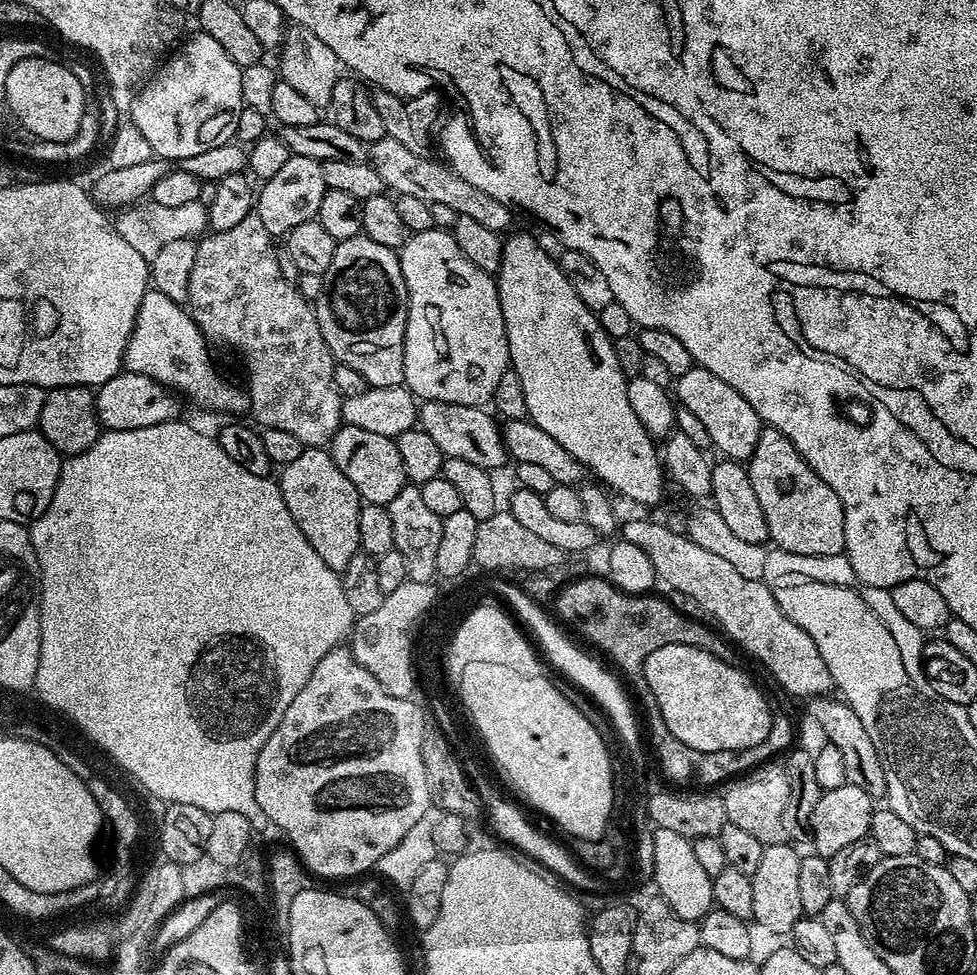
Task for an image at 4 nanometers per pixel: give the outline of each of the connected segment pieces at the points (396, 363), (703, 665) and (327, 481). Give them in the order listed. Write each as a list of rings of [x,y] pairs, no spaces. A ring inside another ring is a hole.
[[[358,235],[339,241],[334,258],[323,274],[322,294],[314,301],[318,326],[326,346],[332,351],[337,364],[345,364],[358,370],[366,378],[369,388],[398,387],[404,384],[404,339],[408,321],[408,291],[406,278],[402,278],[402,266],[397,249],[382,246],[374,238]]]
[[[658,646],[658,650],[654,650],[654,654],[650,654],[644,663],[644,681],[650,690],[650,694],[654,694],[654,702],[658,702],[658,710],[662,710],[663,728],[670,730],[670,734],[674,734],[674,738],[678,738],[678,742],[686,742],[686,746],[691,746],[694,750],[702,750],[703,752],[737,752],[738,750],[746,750],[750,746],[758,746],[758,742],[762,742],[762,738],[766,738],[766,734],[770,734],[774,717],[768,709],[768,700],[760,693],[760,688],[743,672],[740,668],[735,668],[735,663],[718,658],[714,654],[710,654],[706,650],[698,650],[694,646]]]
[[[305,447],[294,462],[283,465],[279,472],[278,483],[290,518],[298,522],[298,530],[306,534],[306,542],[314,546],[318,558],[322,558],[330,570],[343,574],[346,566],[350,566],[350,558],[360,551],[358,514],[362,501],[358,490],[354,490],[350,478],[334,466],[331,451],[324,448]]]

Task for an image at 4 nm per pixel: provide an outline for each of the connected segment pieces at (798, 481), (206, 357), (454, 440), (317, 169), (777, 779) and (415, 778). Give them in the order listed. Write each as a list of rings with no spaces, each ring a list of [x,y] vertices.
[[[765,427],[758,438],[758,446],[754,446],[754,454],[746,461],[748,477],[754,486],[754,494],[762,505],[762,514],[766,514],[768,539],[775,547],[786,550],[790,554],[806,554],[807,556],[839,556],[845,551],[846,530],[844,529],[844,503],[834,494],[822,478],[794,450],[794,442],[786,438],[776,428]]]
[[[149,290],[142,298],[142,306],[138,306],[134,330],[124,351],[124,368],[154,378],[154,382],[165,384],[185,401],[193,400],[200,408],[209,408],[212,412],[247,413],[250,408],[247,391],[243,387],[235,388],[216,373],[208,348],[209,341],[184,304]]]
[[[425,400],[419,405],[418,426],[438,445],[447,458],[466,458],[474,466],[497,470],[509,463],[508,450],[504,446],[504,434],[495,415],[484,413],[480,406],[458,406],[450,402]]]
[[[294,155],[279,168],[274,178],[263,181],[259,187],[254,210],[258,218],[262,218],[262,226],[266,226],[273,238],[283,238],[301,222],[315,220],[318,206],[322,206],[322,198],[328,193],[328,187],[322,178],[320,161]]]
[[[769,762],[736,777],[723,789],[724,805],[728,823],[747,830],[753,838],[758,838],[766,846],[783,844],[789,839],[784,829],[784,811],[789,811],[793,799],[792,783],[788,780],[788,772],[783,763]]]
[[[341,646],[330,650],[330,654],[326,654],[326,658],[322,658],[322,662],[318,662],[318,666],[314,666],[306,686],[302,686],[302,690],[298,690],[294,702],[290,702],[290,706],[286,706],[286,714],[282,714],[282,722],[278,722],[274,734],[270,734],[266,746],[262,746],[262,750],[258,754],[256,781],[254,782],[258,806],[262,806],[266,818],[270,818],[270,822],[274,822],[274,826],[280,828],[283,839],[285,841],[288,839],[292,843],[289,844],[291,851],[299,856],[301,864],[311,875],[313,872],[316,876],[356,878],[361,874],[371,873],[377,867],[379,859],[384,854],[389,854],[394,846],[398,846],[398,842],[406,837],[406,832],[410,830],[414,822],[418,822],[430,807],[430,790],[427,789],[426,769],[422,760],[422,742],[426,727],[424,714],[426,718],[426,712],[424,708],[423,712],[414,701],[415,699],[412,698],[406,700],[394,698],[394,694],[385,690],[378,682],[378,678],[374,678],[374,674],[370,674],[370,670],[366,670],[366,666],[358,663],[351,647]]]

